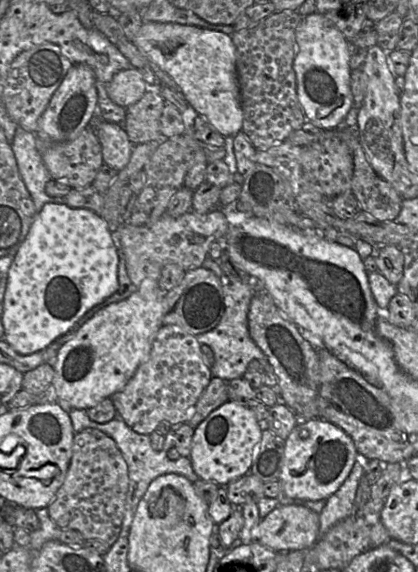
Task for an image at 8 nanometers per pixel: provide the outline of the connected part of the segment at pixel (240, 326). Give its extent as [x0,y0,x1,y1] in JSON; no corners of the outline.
[195,256,265,381]

